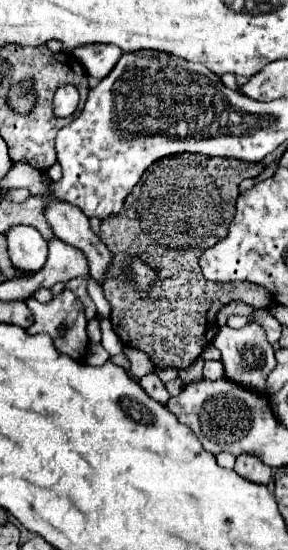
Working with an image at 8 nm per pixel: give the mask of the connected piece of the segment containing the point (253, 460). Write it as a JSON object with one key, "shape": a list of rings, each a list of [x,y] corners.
{"shape":[[[242,453],[236,457],[236,465],[234,465],[234,471],[252,481],[252,483],[260,483],[260,485],[268,485],[272,481],[272,467],[264,465],[262,461],[258,461],[258,457],[254,455],[248,455],[248,453]]]}

